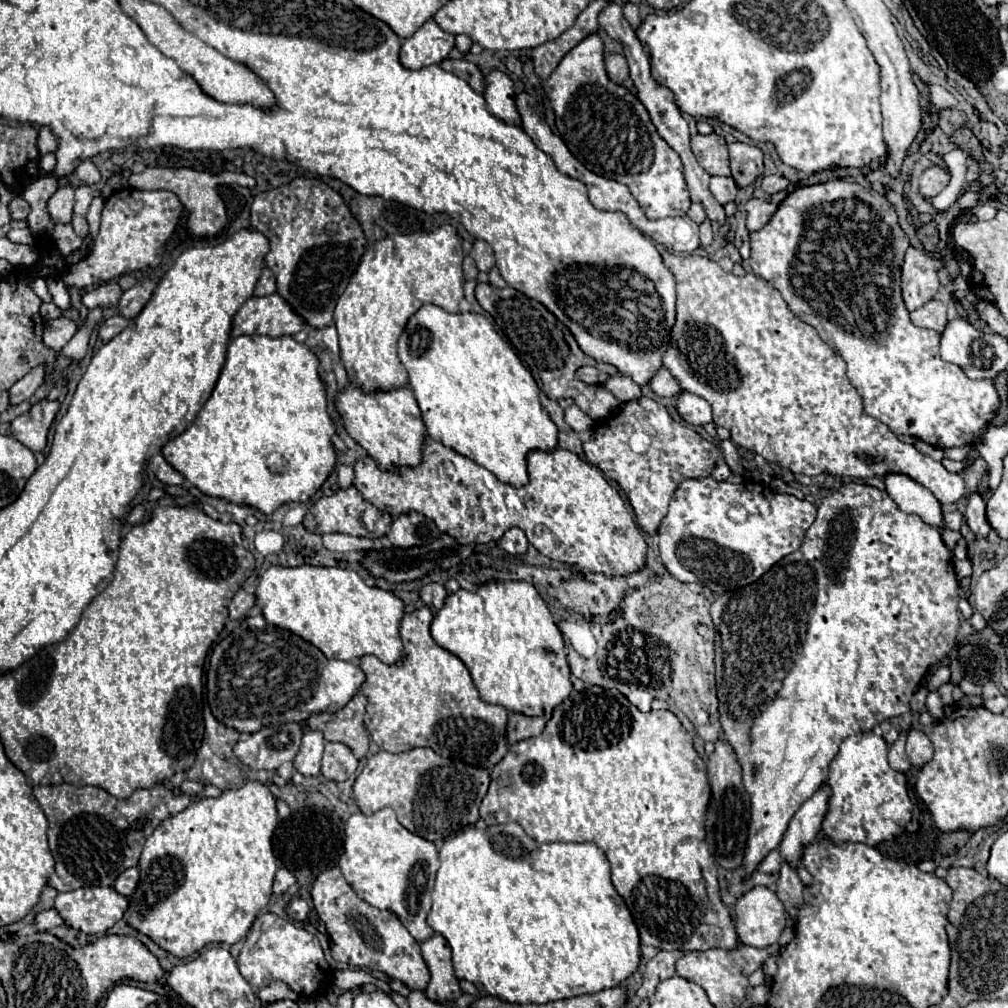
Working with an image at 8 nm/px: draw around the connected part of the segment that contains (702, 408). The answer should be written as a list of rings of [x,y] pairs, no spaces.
[[[682,393],[678,399],[678,413],[690,425],[706,425],[712,421],[712,407],[706,399],[694,393]]]

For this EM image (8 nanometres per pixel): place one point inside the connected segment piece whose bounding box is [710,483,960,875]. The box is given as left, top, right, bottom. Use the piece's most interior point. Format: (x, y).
(836, 637)

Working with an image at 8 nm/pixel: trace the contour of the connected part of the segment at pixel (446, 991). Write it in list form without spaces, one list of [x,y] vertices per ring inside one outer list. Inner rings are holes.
[[[434,935],[432,939],[424,941],[420,947],[422,947],[422,957],[432,975],[426,987],[426,995],[438,1003],[458,999],[462,991],[452,969],[452,951],[446,939],[442,935]]]

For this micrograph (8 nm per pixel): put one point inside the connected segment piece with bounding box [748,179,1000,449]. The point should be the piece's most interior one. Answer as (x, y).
(834, 250)

